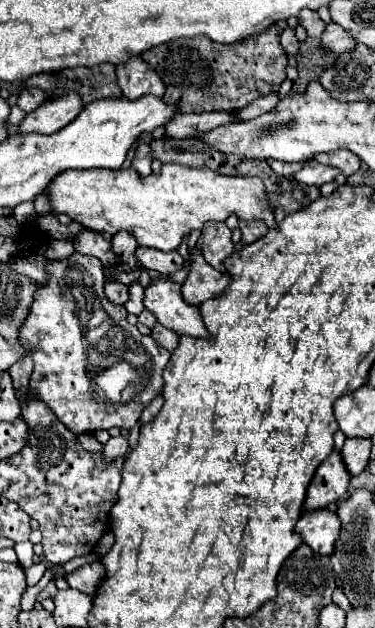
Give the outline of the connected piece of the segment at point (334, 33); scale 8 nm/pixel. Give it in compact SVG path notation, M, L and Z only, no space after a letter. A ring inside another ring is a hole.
M329 22L327 26L325 26L325 30L323 30L323 34L321 34L321 42L329 48L329 50L333 50L333 52L337 52L337 54L341 54L341 52L351 52L353 48L355 48L355 40L351 40L351 36L341 28L341 26L335 26L335 22Z

